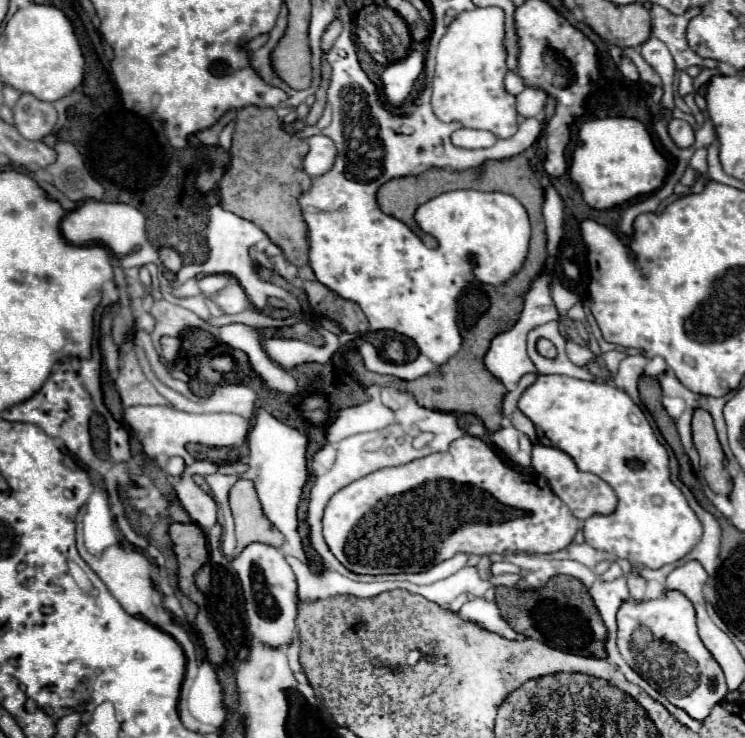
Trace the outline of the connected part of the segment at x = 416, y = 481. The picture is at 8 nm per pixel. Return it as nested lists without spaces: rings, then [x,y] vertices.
[[[474,436],[454,440],[446,452],[436,452],[398,468],[384,468],[348,484],[330,498],[322,516],[322,534],[336,560],[354,574],[370,576],[424,572],[456,552],[480,556],[502,554],[504,550],[552,554],[566,548],[576,532],[578,520],[550,488],[544,492],[526,482],[488,444]]]

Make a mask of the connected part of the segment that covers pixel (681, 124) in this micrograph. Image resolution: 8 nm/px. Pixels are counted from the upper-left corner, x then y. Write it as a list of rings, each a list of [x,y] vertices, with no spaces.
[[[672,118],[668,124],[668,134],[678,148],[688,148],[694,143],[694,130],[688,122]]]

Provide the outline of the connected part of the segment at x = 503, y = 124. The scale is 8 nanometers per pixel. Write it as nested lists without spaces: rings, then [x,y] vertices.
[[[474,8],[462,12],[448,26],[446,36],[438,44],[436,54],[436,72],[434,72],[434,92],[432,106],[434,114],[442,122],[460,122],[466,128],[490,130],[498,138],[510,138],[516,132],[516,98],[504,90],[506,76],[506,52],[502,46],[504,40],[504,12],[500,8]]]

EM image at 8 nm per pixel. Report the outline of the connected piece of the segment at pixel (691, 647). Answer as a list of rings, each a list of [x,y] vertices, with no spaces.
[[[666,590],[658,600],[622,604],[618,612],[618,646],[622,658],[634,672],[644,676],[668,702],[698,722],[702,722],[728,692],[724,672],[720,672],[720,666],[712,660],[712,654],[698,636],[692,602],[676,590]]]

